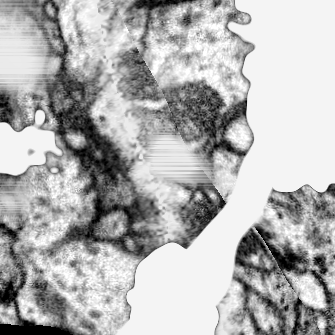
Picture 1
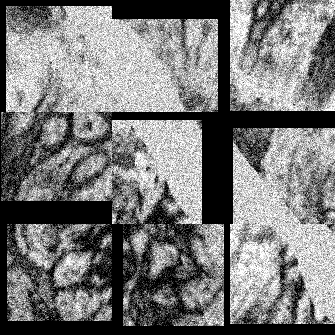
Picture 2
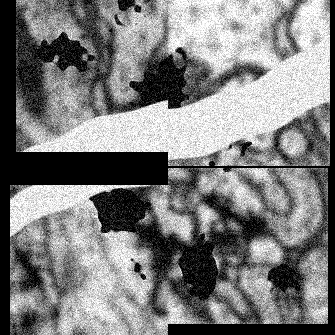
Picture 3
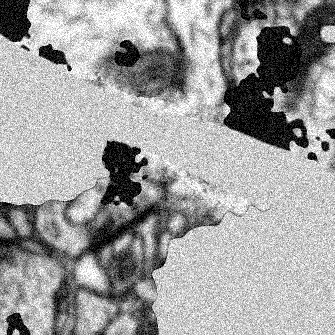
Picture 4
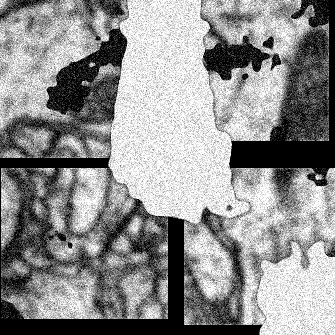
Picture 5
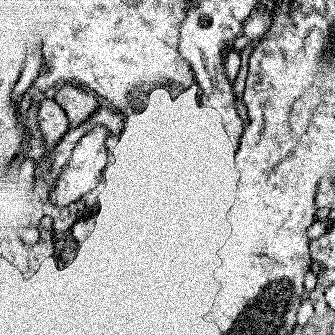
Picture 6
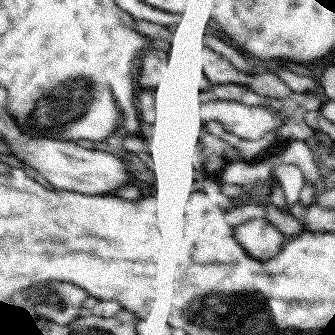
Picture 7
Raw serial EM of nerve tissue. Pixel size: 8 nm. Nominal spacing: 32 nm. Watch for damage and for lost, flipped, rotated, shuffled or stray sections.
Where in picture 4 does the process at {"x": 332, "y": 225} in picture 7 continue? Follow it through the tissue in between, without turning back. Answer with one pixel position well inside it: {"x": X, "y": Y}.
{"x": 123, "y": 327}

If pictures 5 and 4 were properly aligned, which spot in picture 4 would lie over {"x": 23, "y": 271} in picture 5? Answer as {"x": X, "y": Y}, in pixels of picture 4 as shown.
{"x": 6, "y": 234}

